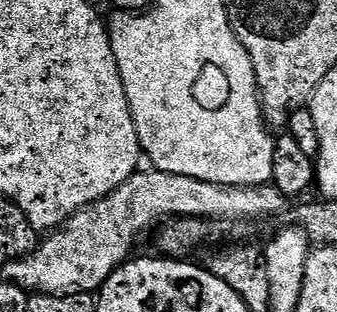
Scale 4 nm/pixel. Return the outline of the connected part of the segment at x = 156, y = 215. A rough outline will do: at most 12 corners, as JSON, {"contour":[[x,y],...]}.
{"contour":[[154,169],[70,216],[30,256],[48,295],[95,293],[150,227],[267,219],[274,185]]}

